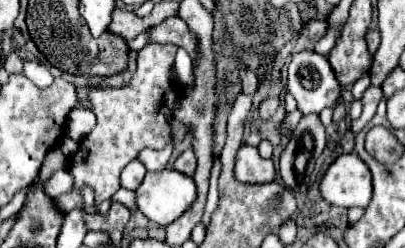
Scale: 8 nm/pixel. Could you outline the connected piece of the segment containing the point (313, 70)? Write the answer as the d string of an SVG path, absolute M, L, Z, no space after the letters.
M299 52L289 62L289 92L297 100L303 116L335 108L341 100L341 86L325 56L317 52Z

